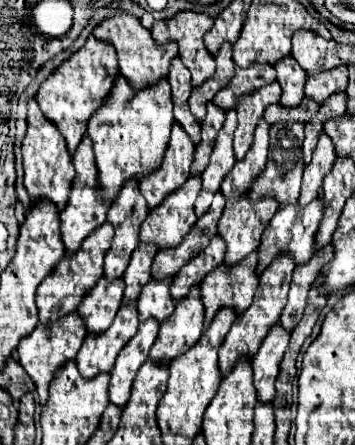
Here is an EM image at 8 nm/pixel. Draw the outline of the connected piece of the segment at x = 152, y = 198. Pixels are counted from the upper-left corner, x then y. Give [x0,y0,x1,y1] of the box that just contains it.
[140,124,194,208]

